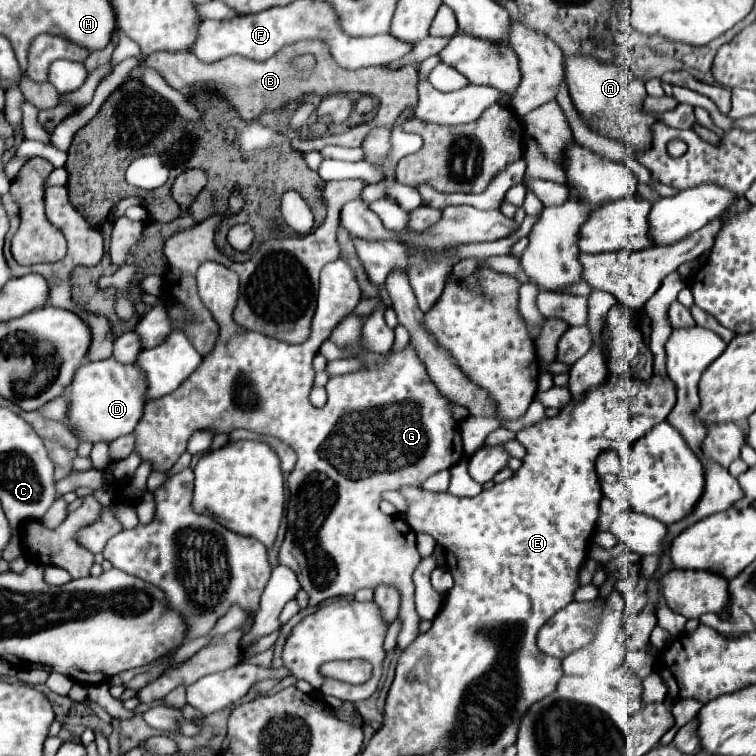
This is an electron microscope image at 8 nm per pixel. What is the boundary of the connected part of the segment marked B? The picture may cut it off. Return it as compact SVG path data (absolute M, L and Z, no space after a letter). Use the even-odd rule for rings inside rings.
M311 39L311 41L297 41L289 47L283 47L277 51L271 59L267 61L251 61L241 55L231 55L225 59L219 59L215 63L203 63L199 61L191 51L157 51L147 57L147 67L155 67L161 71L161 75L167 79L167 83L189 95L193 91L199 91L201 85L209 85L209 89L217 89L217 93L225 93L233 105L237 105L237 113L241 113L243 119L255 119L263 111L273 111L283 107L287 101L299 99L305 93L315 93L315 95L333 95L333 93L361 93L361 95L371 95L379 97L379 113L371 123L365 123L357 129L345 131L341 135L323 135L317 139L295 139L293 147L307 153L307 151L321 151L327 145L341 145L341 147L361 147L365 137L369 135L371 129L375 127L391 127L395 125L397 117L393 117L393 109L415 109L417 105L417 69L413 65L405 65L401 69L389 69L389 67L365 67L357 71L349 71L339 67L325 41L321 39ZM297 55L313 55L315 65L309 71L299 71L293 67L293 57Z

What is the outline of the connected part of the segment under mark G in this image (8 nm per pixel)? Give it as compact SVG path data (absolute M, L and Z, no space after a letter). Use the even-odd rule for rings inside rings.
M345 259L331 261L321 269L321 287L311 337L301 345L287 345L273 337L251 333L235 325L233 311L239 298L239 275L223 267L221 263L203 263L198 268L197 288L202 302L221 327L217 345L211 355L203 357L197 373L193 373L181 387L161 399L147 401L145 415L133 431L137 435L135 451L141 455L141 459L149 459L155 471L164 472L185 453L189 437L197 431L209 431L213 435L219 435L231 433L235 429L247 429L259 435L277 437L287 443L297 453L297 463L287 477L287 533L279 549L279 563L295 571L301 587L309 593L309 605L317 605L331 597L351 597L359 589L377 589L379 585L395 587L401 595L401 631L397 635L397 645L399 649L405 649L417 637L417 627L421 621L413 603L415 587L411 579L415 567L421 561L421 555L415 547L415 535L411 527L407 535L401 518L381 513L379 503L381 493L395 491L403 485L421 485L427 477L453 467L463 457L461 433L457 421L451 415L453 403L441 397L433 381L429 381L425 365L421 365L419 357L409 345L405 353L359 355L359 359L363 359L367 367L357 373L330 377L327 383L329 397L325 407L317 409L311 405L309 391L313 389L315 379L313 357L317 355L321 343L333 339L337 345L353 345L353 341L357 341L359 337L361 321L365 321L365 317L357 317L351 313L361 301L361 289L357 285L353 269L347 265ZM187 395L199 395L199 399L193 403Z

